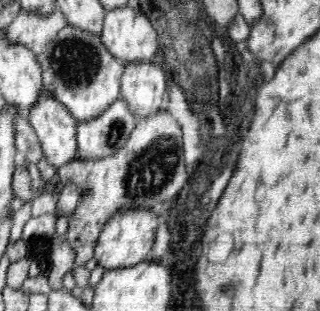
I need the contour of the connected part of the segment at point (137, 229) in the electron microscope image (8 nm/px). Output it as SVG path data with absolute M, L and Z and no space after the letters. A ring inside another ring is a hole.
M133 209L133 211L117 211L104 225L97 245L94 247L94 258L97 265L109 269L121 269L139 264L148 259L156 239L157 215L155 209Z

